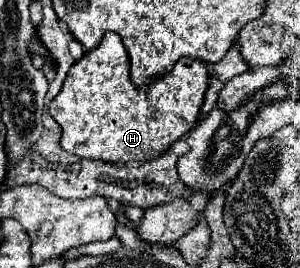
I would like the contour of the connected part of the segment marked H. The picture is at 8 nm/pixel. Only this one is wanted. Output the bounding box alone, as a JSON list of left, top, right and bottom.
[49,32,209,162]

